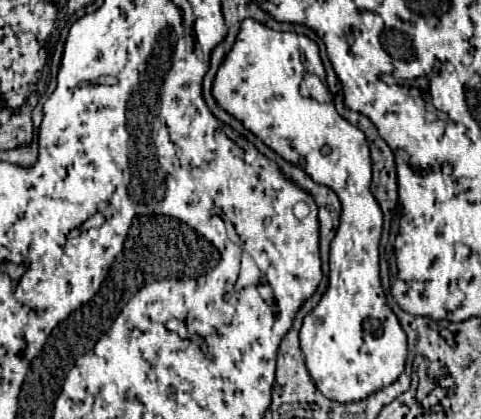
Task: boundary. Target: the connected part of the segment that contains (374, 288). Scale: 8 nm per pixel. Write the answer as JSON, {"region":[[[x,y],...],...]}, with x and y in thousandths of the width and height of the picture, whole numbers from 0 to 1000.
{"region":[[[511,41],[499,55],[495,88],[466,136],[445,198],[441,227],[457,260],[495,284],[511,308],[520,308],[545,341],[553,341],[565,360],[574,360],[599,389],[636,408],[649,432],[686,446],[711,484],[711,518],[699,566],[686,585],[686,656],[682,690],[674,695],[665,723],[632,757],[624,785],[624,828],[636,857],[636,876],[657,914],[657,924],[674,938],[674,947],[728,962],[773,943],[782,928],[794,928],[827,905],[840,885],[844,857],[844,795],[836,790],[827,757],[802,728],[802,704],[790,675],[786,652],[786,585],[794,556],[794,504],[769,461],[773,427],[773,384],[769,356],[757,317],[728,298],[715,279],[707,279],[694,260],[694,246],[661,246],[624,232],[620,203],[624,179],[644,172],[676,186],[676,165],[661,126],[661,107],[636,88],[607,74],[570,74],[549,55],[536,55],[524,41]]]}

